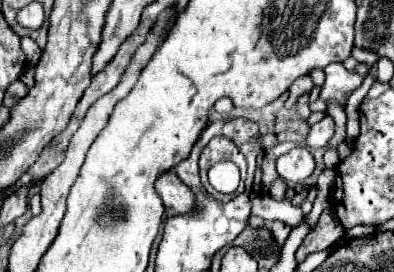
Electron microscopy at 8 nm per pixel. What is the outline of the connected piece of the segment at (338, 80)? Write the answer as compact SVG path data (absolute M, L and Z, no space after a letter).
M331 64L325 68L325 86L321 88L321 100L325 104L335 102L339 106L345 104L351 90L359 88L359 82L363 82L363 76L347 72L343 64Z

